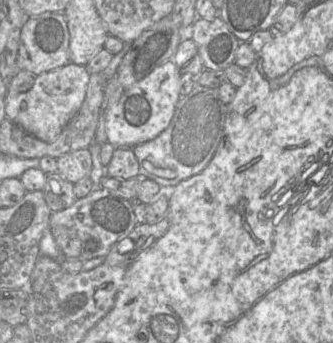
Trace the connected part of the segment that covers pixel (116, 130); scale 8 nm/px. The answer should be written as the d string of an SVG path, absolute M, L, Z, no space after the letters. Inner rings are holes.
M173 60L154 68L147 76L124 89L119 100L109 109L105 130L107 142L115 147L134 147L162 133L170 124L180 95L181 73Z

